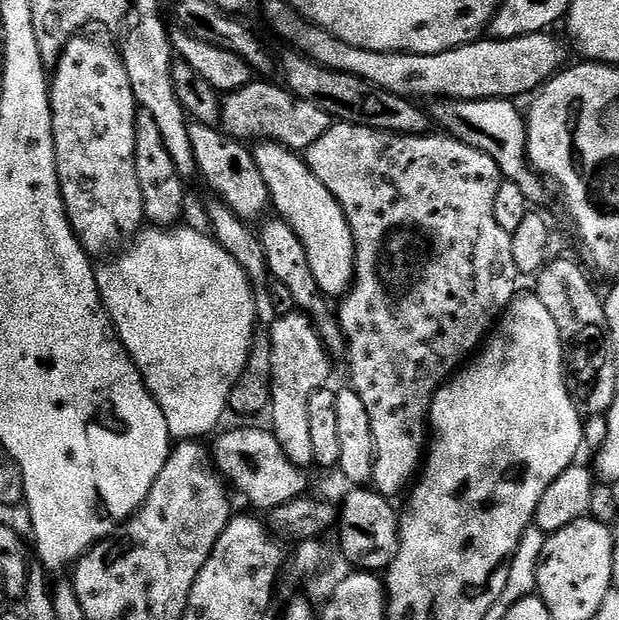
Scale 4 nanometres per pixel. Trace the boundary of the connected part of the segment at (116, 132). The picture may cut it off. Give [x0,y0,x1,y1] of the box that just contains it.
[48,34,144,254]

